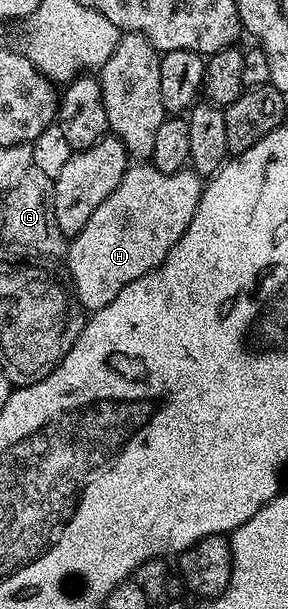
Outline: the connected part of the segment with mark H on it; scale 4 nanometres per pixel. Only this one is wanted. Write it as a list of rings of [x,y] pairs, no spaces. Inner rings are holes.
[[[150,162],[133,163],[118,182],[118,190],[90,214],[90,222],[76,236],[71,237],[66,253],[66,271],[71,279],[72,288],[80,300],[81,308],[94,313],[102,306],[114,302],[118,294],[130,282],[142,278],[142,274],[150,274],[164,259],[166,254],[182,238],[186,226],[194,218],[194,210],[198,210],[200,195],[204,193],[205,181],[198,173],[185,170],[183,172],[163,172]]]

